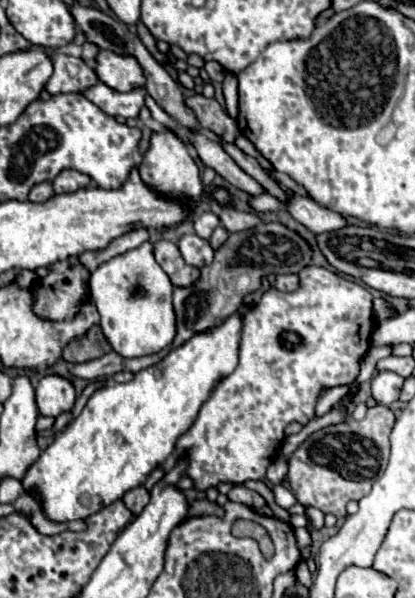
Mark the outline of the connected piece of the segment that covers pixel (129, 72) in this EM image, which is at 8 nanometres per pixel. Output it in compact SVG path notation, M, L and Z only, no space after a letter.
M100 50L100 54L96 56L96 62L98 62L96 74L100 82L108 84L114 90L130 92L146 84L144 70L132 56L120 56L110 50Z

